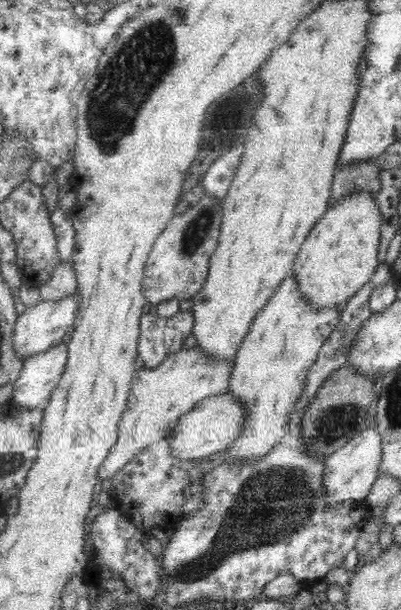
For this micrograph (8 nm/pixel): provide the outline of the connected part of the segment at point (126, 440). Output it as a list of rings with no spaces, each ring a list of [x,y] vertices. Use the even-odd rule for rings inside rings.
[[[198,345],[193,348],[182,347],[158,368],[144,366],[135,369],[128,405],[118,427],[118,441],[110,450],[99,477],[103,480],[112,478],[114,472],[130,462],[130,457],[146,445],[158,442],[164,433],[176,426],[186,414],[193,412],[206,398],[228,392],[235,364],[235,357],[220,357],[218,353],[210,353]]]

